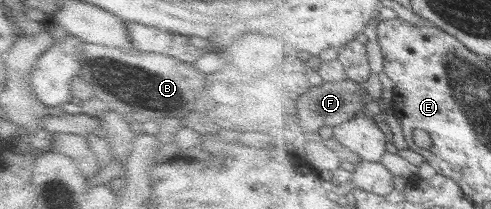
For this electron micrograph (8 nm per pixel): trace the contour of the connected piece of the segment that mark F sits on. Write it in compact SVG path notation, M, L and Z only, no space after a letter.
M315 81L314 87L310 87L310 90L302 96L302 102L299 104L304 132L318 134L324 126L337 127L352 120L356 114L366 111L366 96L368 96L366 90L361 89L354 81Z

